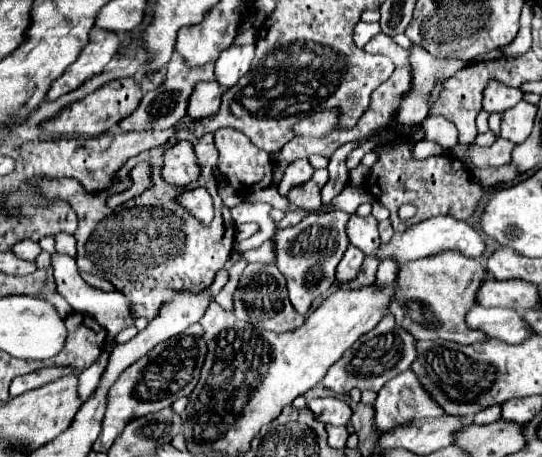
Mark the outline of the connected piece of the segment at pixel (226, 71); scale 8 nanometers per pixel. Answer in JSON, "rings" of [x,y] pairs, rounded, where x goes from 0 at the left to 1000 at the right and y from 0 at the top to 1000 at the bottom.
{"rings":[[[424,98],[399,133],[399,173],[410,190],[428,190],[461,151],[469,98]]]}

